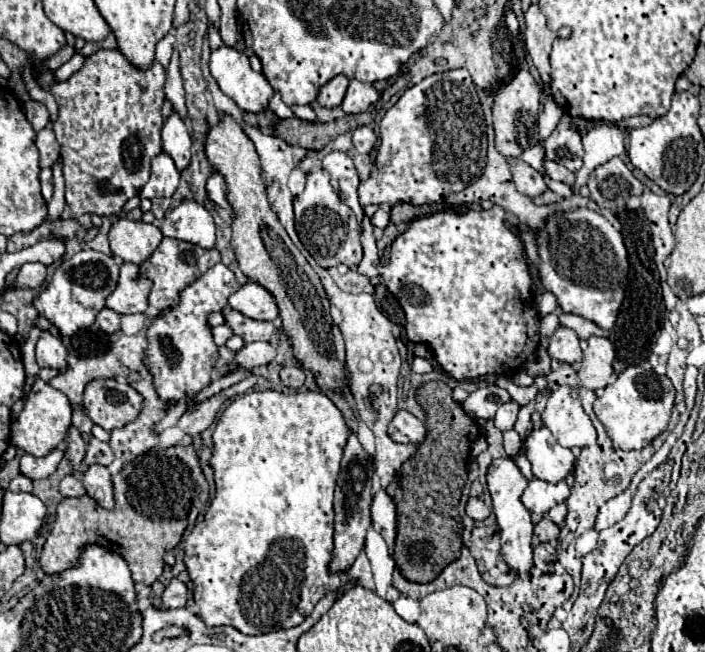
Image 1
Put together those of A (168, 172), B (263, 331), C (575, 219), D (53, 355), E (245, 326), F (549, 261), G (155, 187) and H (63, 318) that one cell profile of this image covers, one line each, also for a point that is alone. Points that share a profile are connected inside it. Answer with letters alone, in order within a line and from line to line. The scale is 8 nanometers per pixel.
A G
B E
C F
D
H

